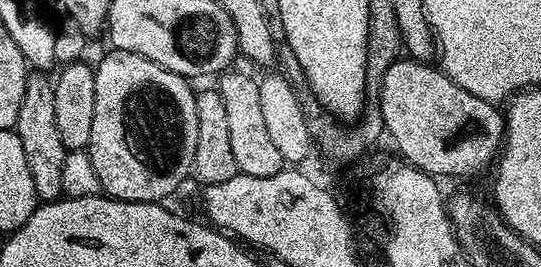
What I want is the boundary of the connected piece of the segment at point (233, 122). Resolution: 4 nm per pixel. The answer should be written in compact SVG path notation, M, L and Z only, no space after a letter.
M226 73L220 79L219 89L227 108L227 125L231 131L231 152L235 156L235 164L238 171L247 176L275 176L275 172L282 170L283 161L263 121L258 79L249 74L233 73Z

